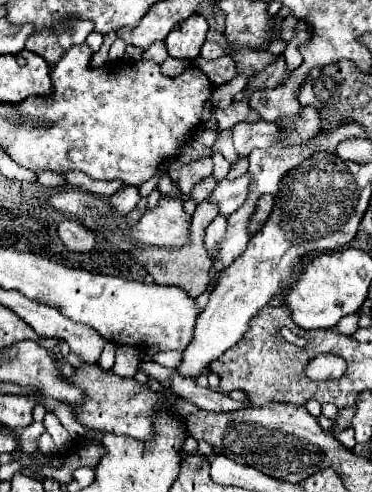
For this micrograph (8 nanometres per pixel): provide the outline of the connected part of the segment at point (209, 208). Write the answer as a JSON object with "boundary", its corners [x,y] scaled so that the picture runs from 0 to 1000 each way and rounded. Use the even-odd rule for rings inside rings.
{"boundary":[[[540,411],[519,435],[519,455],[513,455],[513,484],[508,496],[492,500],[487,508],[444,508],[444,504],[401,504],[401,500],[358,500],[341,508],[341,516],[358,524],[358,533],[379,537],[411,565],[422,577],[438,581],[481,581],[492,585],[503,598],[513,602],[535,602],[546,598],[556,585],[573,581],[567,573],[567,528],[556,520],[556,508],[546,500],[546,480],[551,480],[551,459],[589,435],[589,423],[578,419],[578,411]]]}

